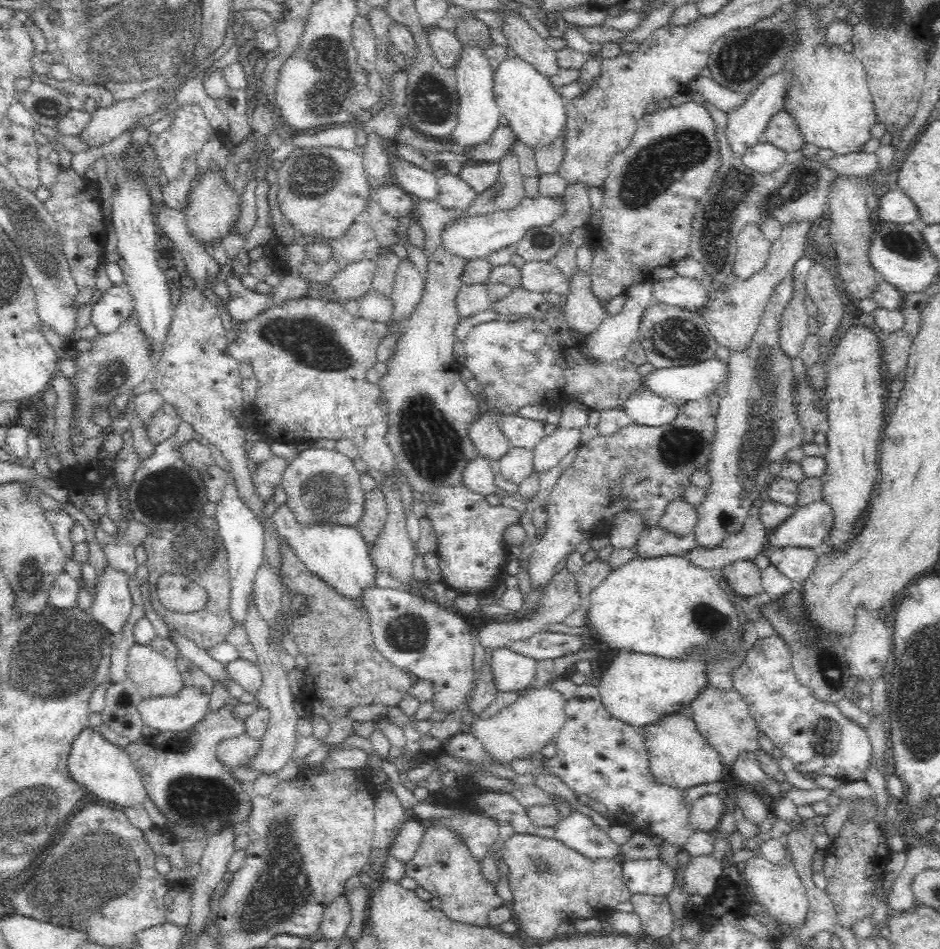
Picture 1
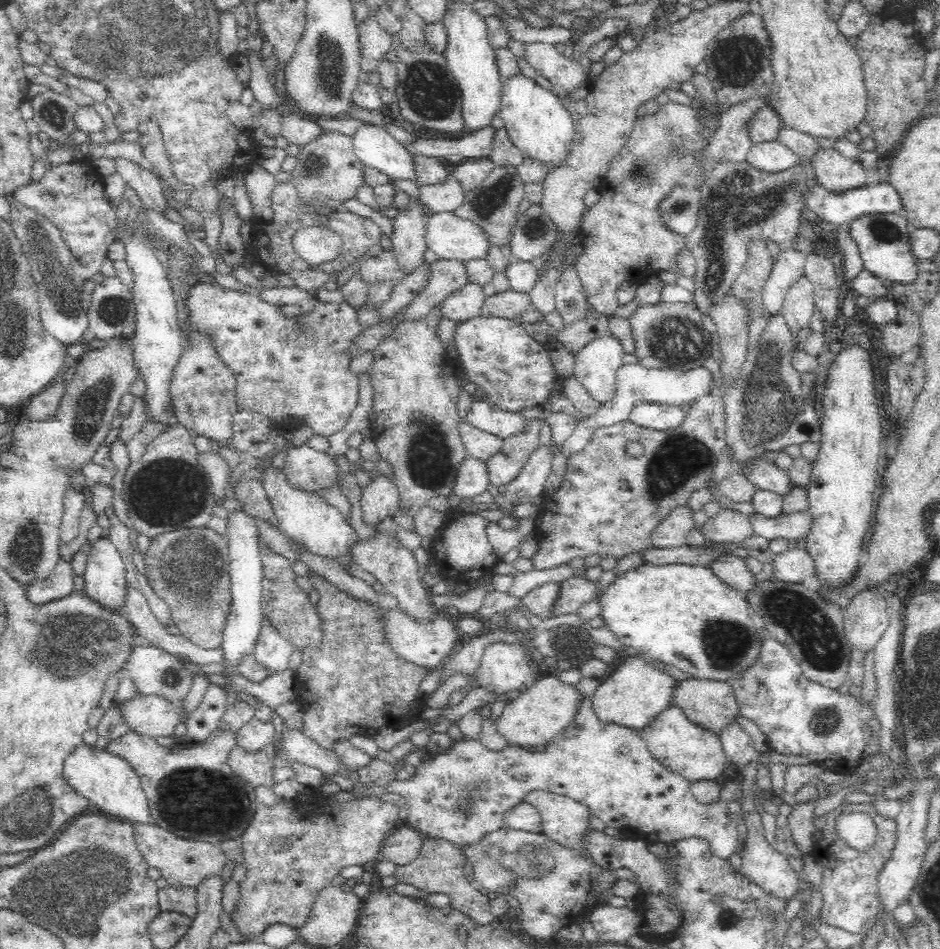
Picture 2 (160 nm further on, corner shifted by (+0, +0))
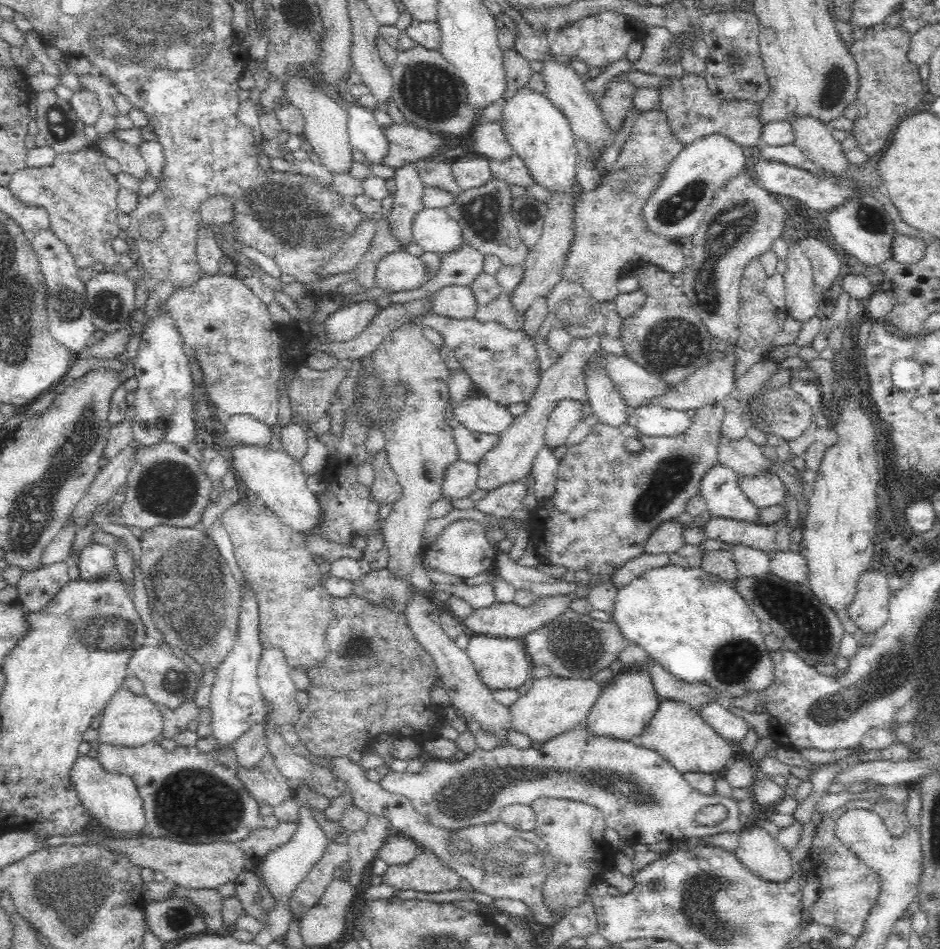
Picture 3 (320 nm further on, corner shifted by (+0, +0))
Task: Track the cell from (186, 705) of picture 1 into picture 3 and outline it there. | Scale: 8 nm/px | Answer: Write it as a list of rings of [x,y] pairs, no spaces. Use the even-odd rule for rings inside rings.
[[[120,688],[104,708],[96,739],[100,743],[138,746],[145,742],[159,741],[162,735],[163,716],[158,710],[158,704],[145,695],[134,695],[124,688]]]

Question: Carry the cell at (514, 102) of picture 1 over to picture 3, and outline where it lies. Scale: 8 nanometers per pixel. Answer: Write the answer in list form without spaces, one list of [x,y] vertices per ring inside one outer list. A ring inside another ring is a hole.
[[[528,86],[518,88],[502,102],[501,127],[508,142],[532,173],[534,182],[549,191],[565,191],[576,177],[576,136],[566,115],[545,95]]]

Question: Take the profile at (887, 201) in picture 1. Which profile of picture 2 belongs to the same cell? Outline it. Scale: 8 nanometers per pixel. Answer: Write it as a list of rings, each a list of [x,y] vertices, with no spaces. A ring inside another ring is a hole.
[[[879,182],[875,185],[866,184],[864,188],[856,188],[856,190],[850,190],[846,194],[830,194],[819,184],[816,184],[814,190],[810,194],[806,194],[806,199],[808,199],[809,210],[815,212],[822,221],[831,222],[832,224],[854,221],[862,215],[875,213],[904,215],[905,211],[904,203],[900,199],[900,193],[889,182]]]

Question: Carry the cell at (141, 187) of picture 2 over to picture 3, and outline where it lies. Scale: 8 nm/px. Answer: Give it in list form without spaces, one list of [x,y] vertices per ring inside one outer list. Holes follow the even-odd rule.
[[[112,131],[98,142],[101,152],[108,158],[114,158],[124,174],[138,184],[142,184],[148,178],[148,164],[140,155],[137,144],[132,144],[126,139],[118,140]]]

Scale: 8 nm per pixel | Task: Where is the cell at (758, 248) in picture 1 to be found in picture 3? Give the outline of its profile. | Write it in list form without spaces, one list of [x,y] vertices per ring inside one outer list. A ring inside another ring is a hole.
[[[754,258],[744,269],[739,294],[739,305],[737,308],[737,346],[743,350],[752,350],[754,346],[765,346],[774,348],[773,336],[782,324],[782,311],[776,308],[766,296],[765,282],[768,278],[766,269],[762,266],[759,258]]]

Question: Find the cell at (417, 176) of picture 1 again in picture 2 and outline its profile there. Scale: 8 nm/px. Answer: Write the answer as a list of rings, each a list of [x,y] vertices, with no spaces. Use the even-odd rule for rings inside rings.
[[[364,123],[352,136],[356,156],[364,166],[377,168],[394,180],[420,187],[410,151],[392,137],[383,125]]]

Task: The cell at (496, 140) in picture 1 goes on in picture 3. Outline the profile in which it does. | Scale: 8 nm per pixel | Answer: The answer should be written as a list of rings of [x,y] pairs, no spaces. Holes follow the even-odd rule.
[[[393,123],[383,127],[388,141],[390,141],[390,154],[384,158],[384,165],[394,169],[402,168],[410,162],[421,159],[438,157],[442,150],[452,148],[463,148],[469,152],[473,148],[474,139],[472,136],[466,140],[455,140],[450,142],[442,136],[428,129],[421,129],[412,124],[401,125]]]

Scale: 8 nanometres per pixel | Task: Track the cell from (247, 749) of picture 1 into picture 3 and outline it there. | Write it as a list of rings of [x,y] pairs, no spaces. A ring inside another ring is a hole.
[[[270,751],[263,754],[263,759],[256,766],[244,767],[239,764],[237,773],[257,802],[266,802],[275,807],[286,800],[285,792],[291,785],[290,780],[282,776]]]

